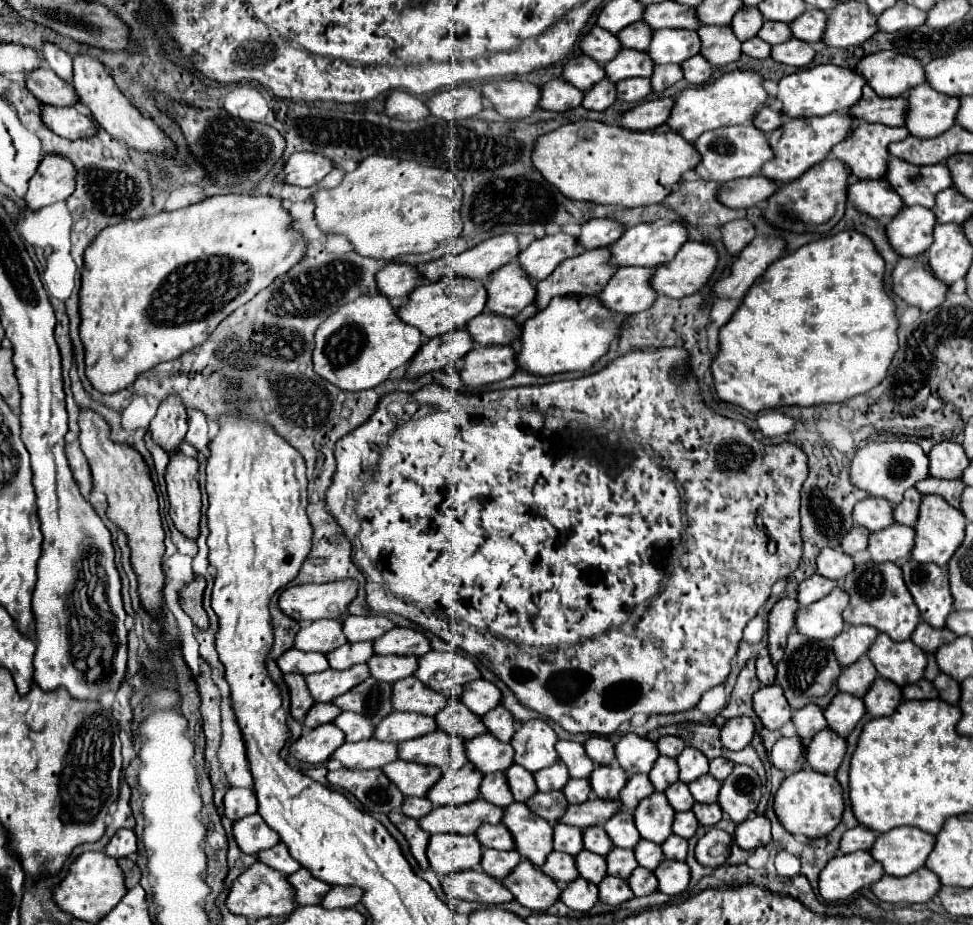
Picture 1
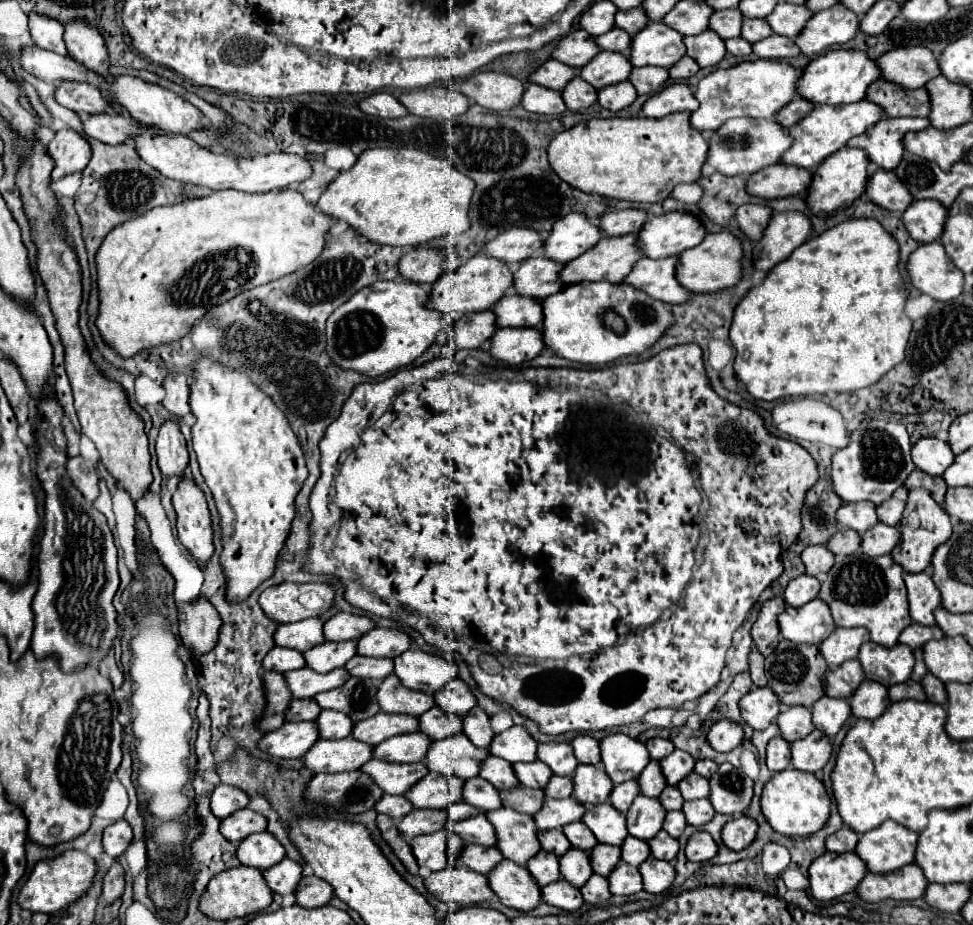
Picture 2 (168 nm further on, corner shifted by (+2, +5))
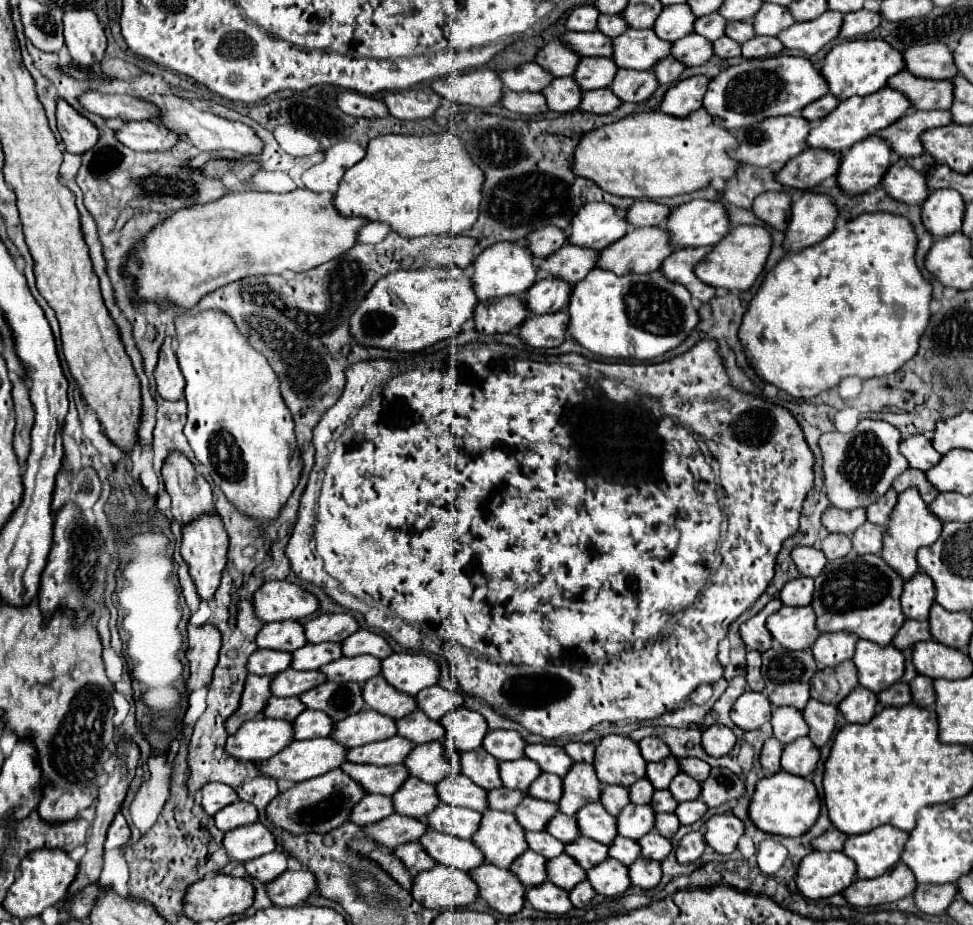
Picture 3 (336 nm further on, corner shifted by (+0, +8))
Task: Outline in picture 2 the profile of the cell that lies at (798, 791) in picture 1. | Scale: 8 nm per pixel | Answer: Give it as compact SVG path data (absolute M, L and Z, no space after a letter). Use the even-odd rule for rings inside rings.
M787 768L783 772L773 774L773 778L765 784L761 796L761 810L775 832L783 836L809 836L819 832L825 826L825 820L831 812L831 798L825 790L825 784L807 772L797 772L795 768Z

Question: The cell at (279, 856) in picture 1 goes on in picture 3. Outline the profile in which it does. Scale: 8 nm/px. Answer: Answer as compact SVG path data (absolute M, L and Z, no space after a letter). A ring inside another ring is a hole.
M255 821L255 825L241 825L239 829L231 829L231 833L223 837L223 847L231 859L243 863L275 851L277 843L265 825Z

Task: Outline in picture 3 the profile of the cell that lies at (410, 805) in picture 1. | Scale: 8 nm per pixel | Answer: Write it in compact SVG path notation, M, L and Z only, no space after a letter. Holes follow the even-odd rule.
M365 795L363 801L359 801L355 805L355 809L351 811L349 821L365 827L373 821L381 821L383 817L389 817L393 813L393 803L391 797L383 797L383 795Z

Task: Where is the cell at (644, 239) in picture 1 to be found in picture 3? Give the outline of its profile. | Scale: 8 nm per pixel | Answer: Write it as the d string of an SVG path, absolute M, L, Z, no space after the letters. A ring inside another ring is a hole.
M695 199L671 211L667 231L675 249L719 243L731 229L727 207L717 201Z

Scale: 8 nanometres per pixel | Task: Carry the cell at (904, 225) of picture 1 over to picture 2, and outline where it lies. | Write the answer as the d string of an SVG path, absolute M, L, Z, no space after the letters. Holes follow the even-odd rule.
M913 200L903 214L903 224L915 242L925 244L941 236L945 218L947 208L937 204L937 200Z

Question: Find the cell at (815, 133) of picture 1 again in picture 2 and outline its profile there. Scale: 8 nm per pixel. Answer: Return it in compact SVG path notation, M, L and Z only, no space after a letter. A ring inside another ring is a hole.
M861 100L861 104L849 104L845 108L833 108L833 106L813 108L805 118L801 118L801 122L797 122L789 130L793 144L781 156L781 162L787 166L797 166L797 168L805 168L813 172L829 154L843 148L849 138L859 136L865 130L869 130L881 116L883 116L883 110L877 104L871 104L867 100Z

